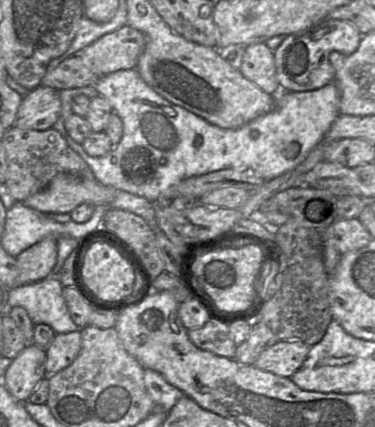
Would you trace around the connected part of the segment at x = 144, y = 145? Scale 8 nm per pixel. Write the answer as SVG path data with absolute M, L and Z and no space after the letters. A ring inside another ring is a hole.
M136 68L119 70L104 75L95 85L59 90L59 96L61 113L53 128L64 137L68 146L83 159L91 169L95 179L103 185L143 197L152 203L157 203L160 195L166 189L184 179L223 169L233 168L252 171L265 180L273 180L300 165L308 154L324 141L332 123L340 115L340 92L333 82L312 91L281 91L275 97L275 106L270 112L240 128L223 129L166 100L142 79ZM78 95L85 95L89 99L98 95L103 96L112 106L114 113L122 120L122 138L105 156L91 157L84 151L82 145L76 143L66 131L64 123L73 113L72 101Z

